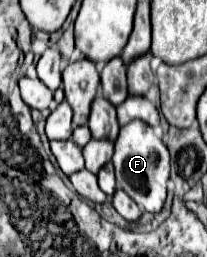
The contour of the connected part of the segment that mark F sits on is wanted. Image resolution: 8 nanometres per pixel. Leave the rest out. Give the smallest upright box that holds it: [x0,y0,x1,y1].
[112,120,170,212]

